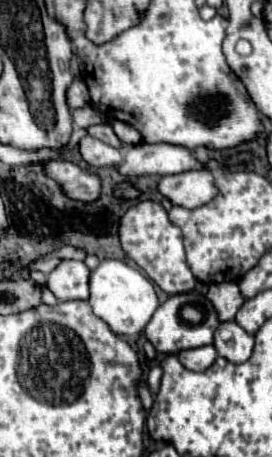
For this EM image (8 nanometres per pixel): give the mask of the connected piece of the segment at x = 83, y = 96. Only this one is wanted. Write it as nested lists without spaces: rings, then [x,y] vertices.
[[[75,78],[73,84],[67,88],[67,106],[69,108],[89,106],[89,90],[81,78]]]

